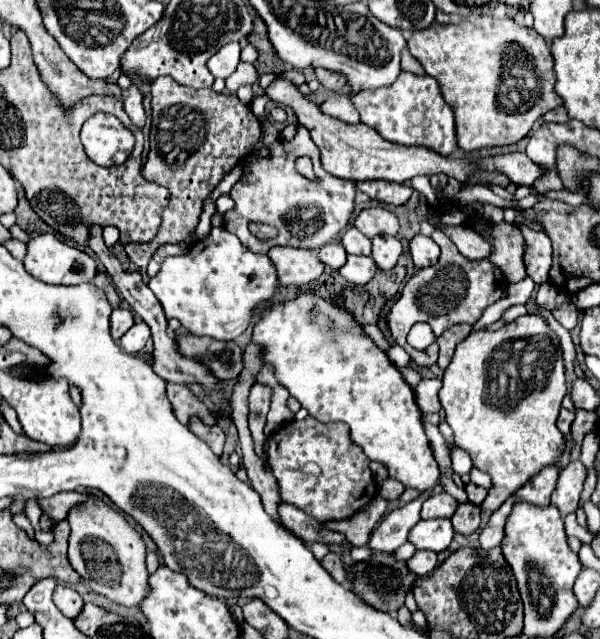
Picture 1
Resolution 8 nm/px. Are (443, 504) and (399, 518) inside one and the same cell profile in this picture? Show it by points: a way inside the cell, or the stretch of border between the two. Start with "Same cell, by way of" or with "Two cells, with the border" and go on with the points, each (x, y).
Two cells, with the border (421, 520), (421, 510), (424, 501), (426, 501), (428, 497), (444, 492)

